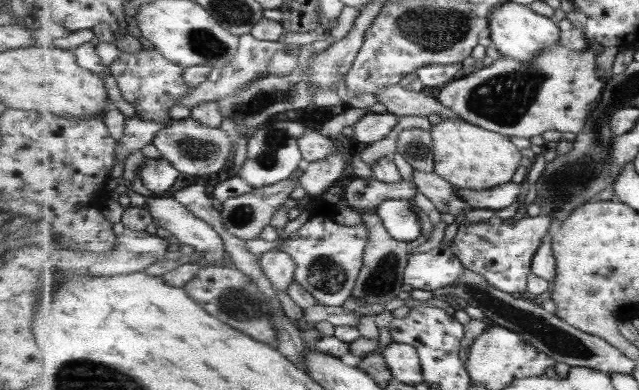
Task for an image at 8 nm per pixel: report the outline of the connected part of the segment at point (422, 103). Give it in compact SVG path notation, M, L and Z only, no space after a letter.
M400 84L391 85L389 88L377 93L379 102L386 105L388 111L402 117L402 115L420 115L428 117L438 113L442 118L462 118L457 113L444 105L438 97L428 93L409 91Z

